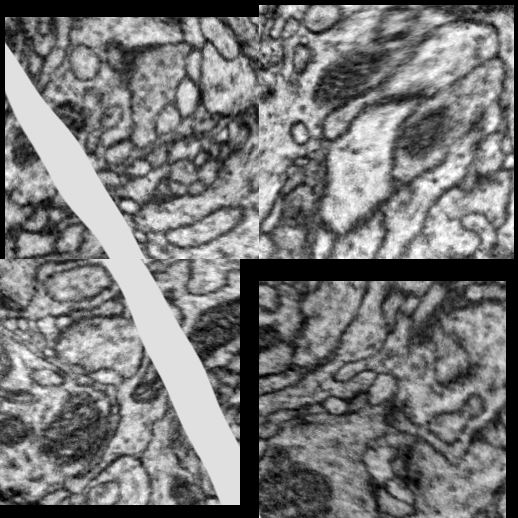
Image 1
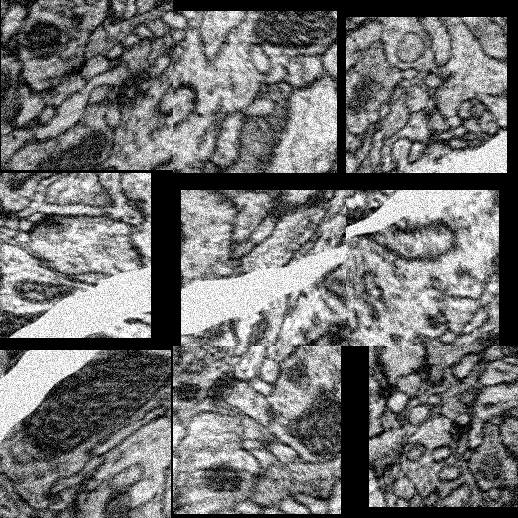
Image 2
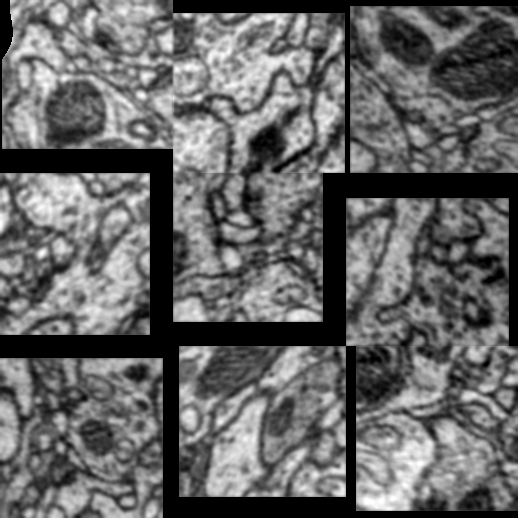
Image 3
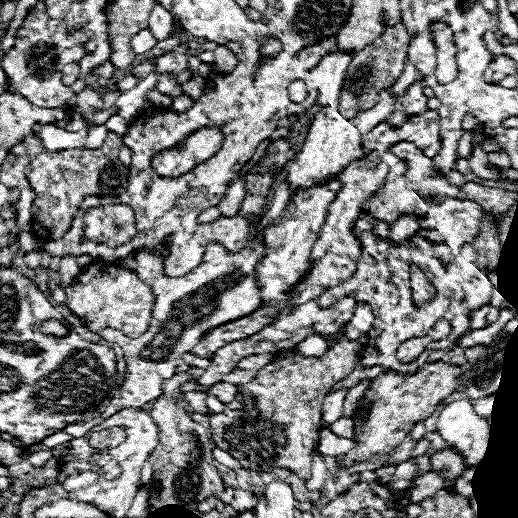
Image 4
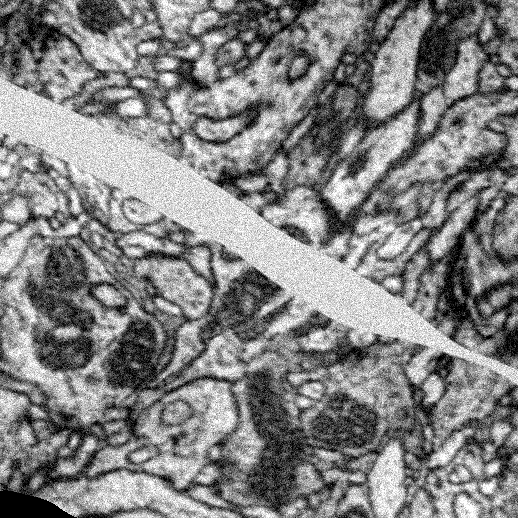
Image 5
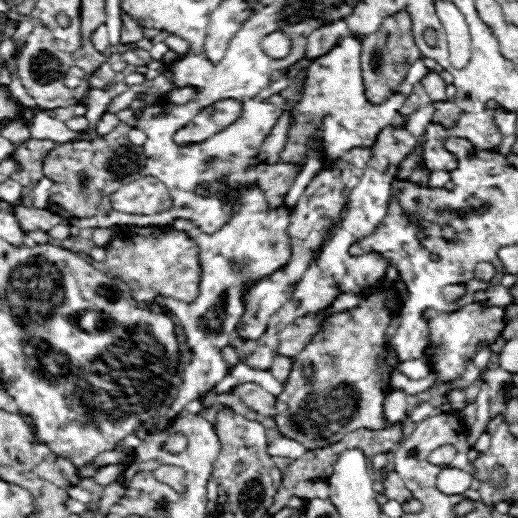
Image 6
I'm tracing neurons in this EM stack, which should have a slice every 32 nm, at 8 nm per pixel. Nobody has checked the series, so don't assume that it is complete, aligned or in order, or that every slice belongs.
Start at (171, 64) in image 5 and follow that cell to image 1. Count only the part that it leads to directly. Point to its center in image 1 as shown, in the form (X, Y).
(141, 168)

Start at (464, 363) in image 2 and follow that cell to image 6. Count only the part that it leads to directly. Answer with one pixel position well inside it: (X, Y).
(483, 355)

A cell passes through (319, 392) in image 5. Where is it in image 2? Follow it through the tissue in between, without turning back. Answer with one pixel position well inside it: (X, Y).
(271, 370)

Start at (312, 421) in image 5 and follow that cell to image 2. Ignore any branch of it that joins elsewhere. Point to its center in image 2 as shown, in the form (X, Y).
(321, 400)

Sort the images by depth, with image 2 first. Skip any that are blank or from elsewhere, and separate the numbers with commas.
2, 6, 3, 4, 1, 5

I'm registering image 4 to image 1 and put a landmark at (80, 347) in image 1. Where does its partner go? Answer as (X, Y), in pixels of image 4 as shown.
(92, 298)

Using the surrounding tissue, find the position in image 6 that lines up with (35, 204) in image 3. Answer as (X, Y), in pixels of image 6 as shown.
(142, 12)

